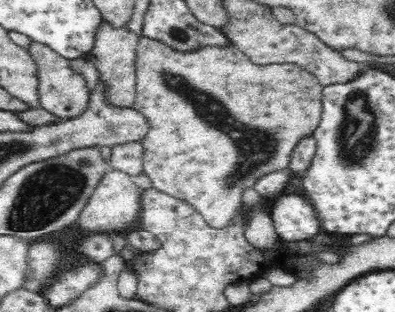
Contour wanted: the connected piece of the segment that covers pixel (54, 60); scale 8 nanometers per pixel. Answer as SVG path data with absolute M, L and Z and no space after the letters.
M30 39L28 51L36 63L36 71L38 71L38 93L40 93L40 107L50 111L52 115L56 115L58 119L76 119L80 115L86 113L88 105L90 105L90 89L88 89L88 81L84 79L82 73L78 73L72 67L72 59L62 57L60 53L56 53L54 49L46 47L42 49L40 43Z

